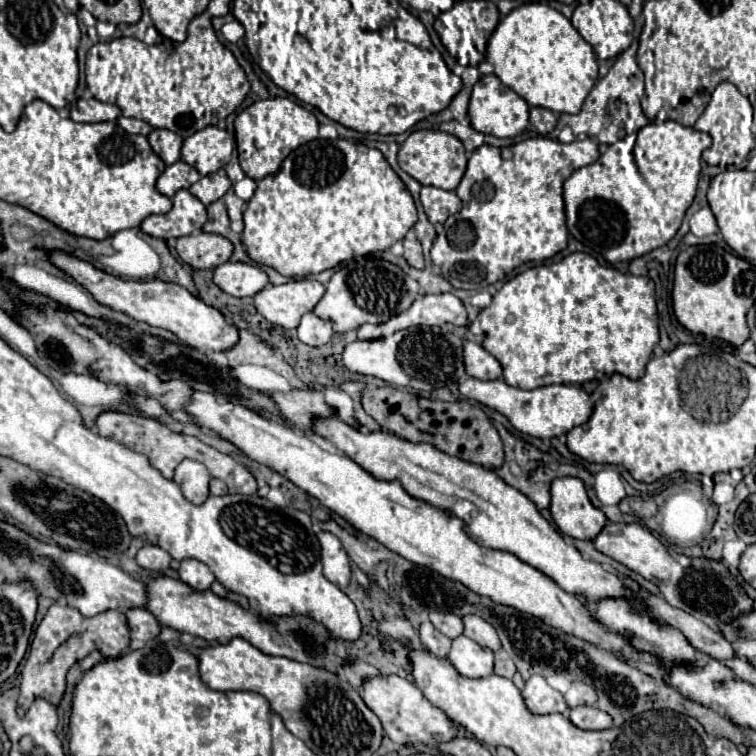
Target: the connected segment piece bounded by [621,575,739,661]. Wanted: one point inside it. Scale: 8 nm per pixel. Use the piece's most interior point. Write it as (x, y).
(702, 638)

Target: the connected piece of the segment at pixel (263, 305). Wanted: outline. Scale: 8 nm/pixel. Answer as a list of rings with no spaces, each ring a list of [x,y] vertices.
[[[303,279],[285,285],[267,285],[255,295],[255,309],[273,325],[295,329],[301,317],[319,303],[325,287],[319,281]]]

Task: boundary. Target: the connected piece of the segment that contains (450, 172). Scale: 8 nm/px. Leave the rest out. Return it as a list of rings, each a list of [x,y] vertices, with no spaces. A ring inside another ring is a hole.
[[[419,129],[413,131],[407,141],[401,145],[399,149],[399,167],[409,173],[415,181],[419,181],[421,185],[431,185],[431,187],[439,187],[445,191],[455,191],[465,167],[467,167],[467,157],[465,157],[465,149],[461,145],[461,141],[457,141],[457,137],[443,133],[443,131],[431,131],[431,129]]]

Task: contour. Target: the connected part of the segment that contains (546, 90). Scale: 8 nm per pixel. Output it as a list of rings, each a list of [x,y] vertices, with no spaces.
[[[546,2],[525,3],[503,17],[487,43],[487,61],[495,67],[495,75],[503,81],[503,85],[511,87],[531,107],[545,107],[555,113],[579,113],[597,79],[597,59],[591,45],[577,33],[567,17]]]

